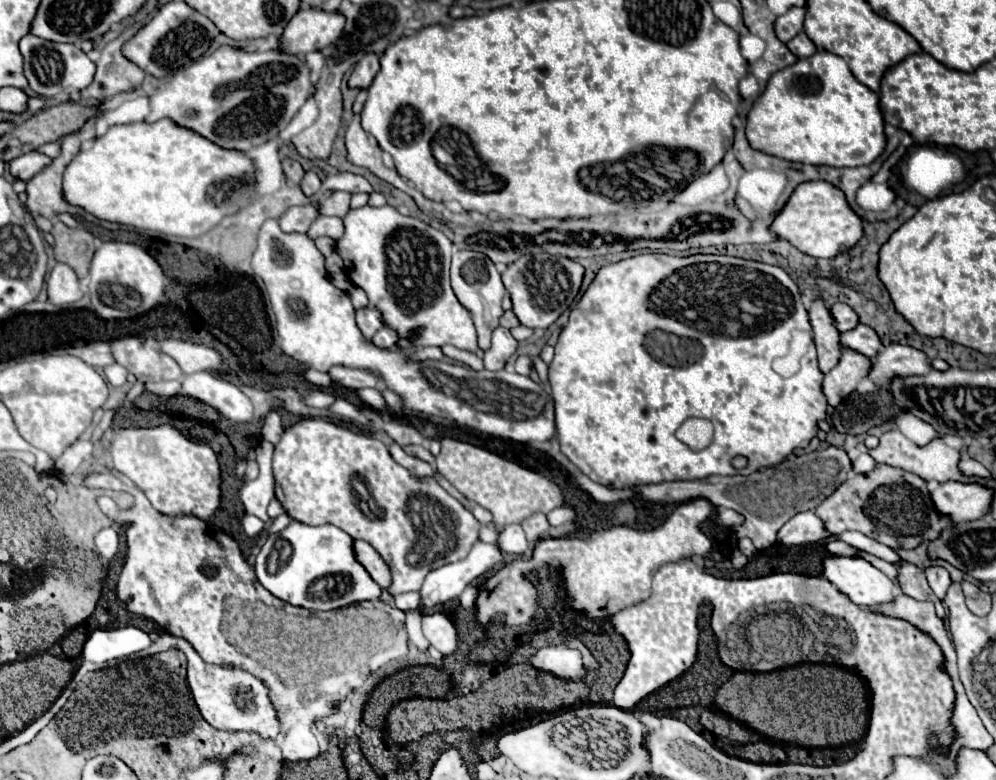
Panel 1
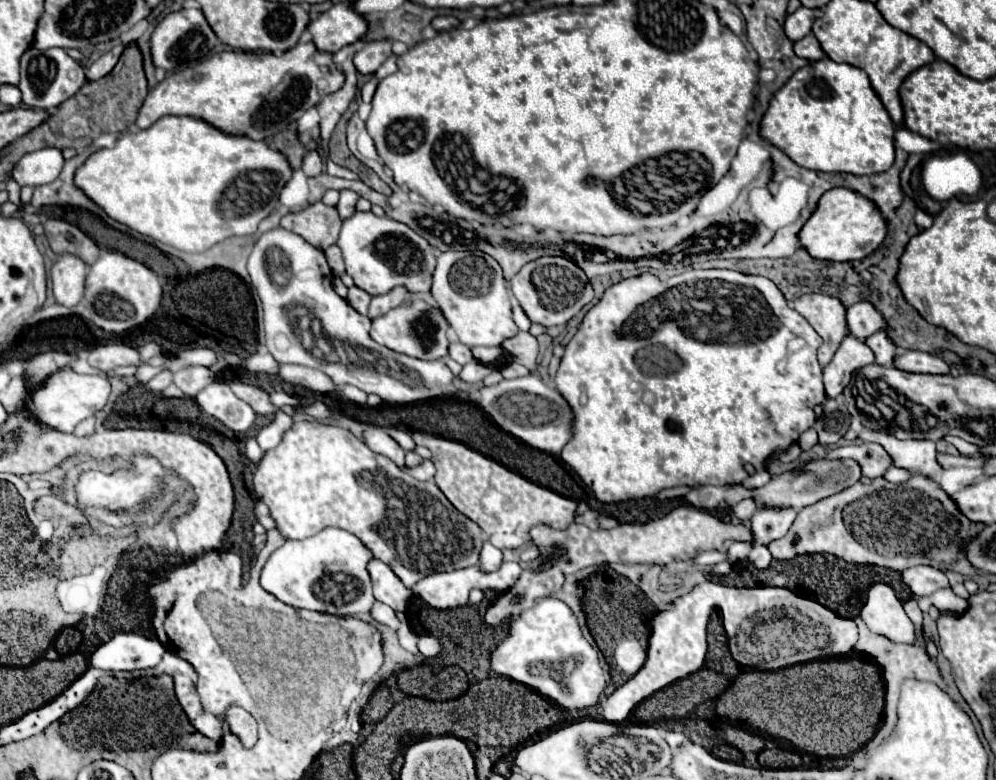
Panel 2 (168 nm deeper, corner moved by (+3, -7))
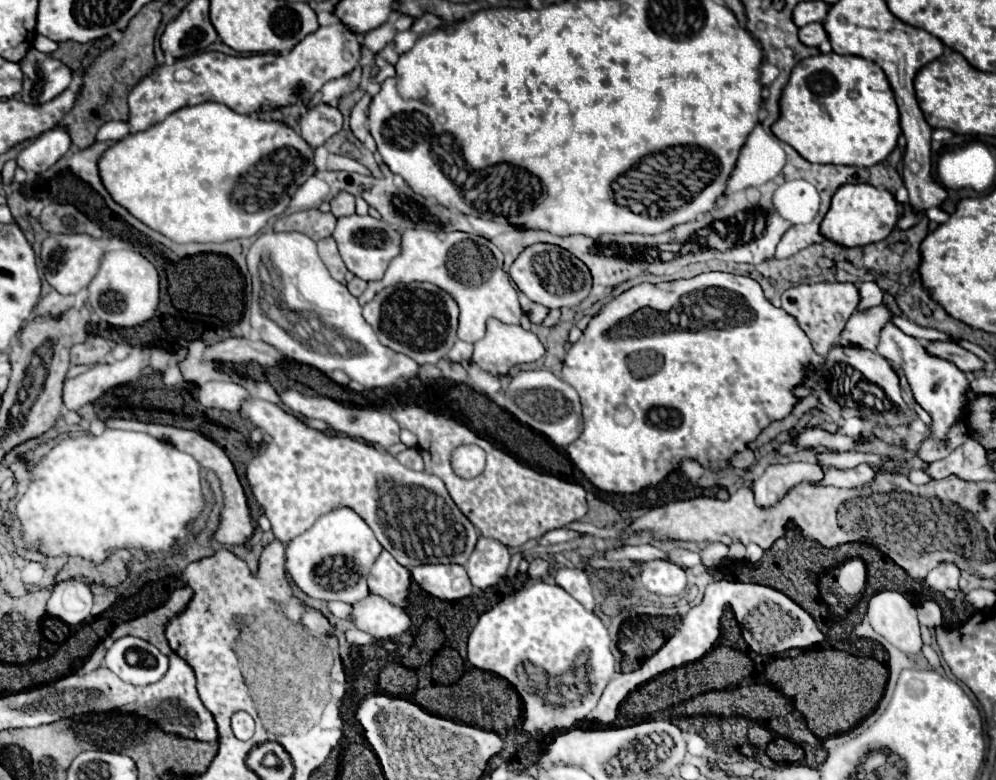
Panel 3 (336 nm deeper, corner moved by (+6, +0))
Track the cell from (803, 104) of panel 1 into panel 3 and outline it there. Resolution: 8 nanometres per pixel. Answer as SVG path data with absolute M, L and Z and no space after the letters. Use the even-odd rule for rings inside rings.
M819 54L801 60L789 78L781 96L781 118L773 124L773 134L793 146L805 160L815 164L845 164L845 166L875 166L885 160L897 146L901 134L899 110L885 72L859 56Z

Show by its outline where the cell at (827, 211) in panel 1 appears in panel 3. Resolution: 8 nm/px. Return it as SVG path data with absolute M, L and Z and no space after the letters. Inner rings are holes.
M845 184L841 186L831 202L831 208L821 224L821 234L841 246L867 246L885 240L893 226L901 218L901 206L895 196L885 188L875 188L871 184Z

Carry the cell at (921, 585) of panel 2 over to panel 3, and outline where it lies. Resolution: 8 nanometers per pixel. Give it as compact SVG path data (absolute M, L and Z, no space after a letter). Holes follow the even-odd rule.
M939 564L937 568L933 568L925 582L931 590L937 590L937 592L945 592L947 588L955 590L955 592L961 592L959 589L959 578L961 578L961 570L955 566L955 564Z

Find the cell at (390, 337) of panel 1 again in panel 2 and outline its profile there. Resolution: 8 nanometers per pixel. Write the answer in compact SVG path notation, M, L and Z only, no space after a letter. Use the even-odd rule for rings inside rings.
M410 299L406 303L402 303L400 307L388 311L386 315L378 317L372 321L372 331L370 337L396 351L396 353L404 353L408 357L416 357L416 359L440 359L444 355L448 355L448 337L446 337L446 319L442 317L440 309L426 301L426 299Z

